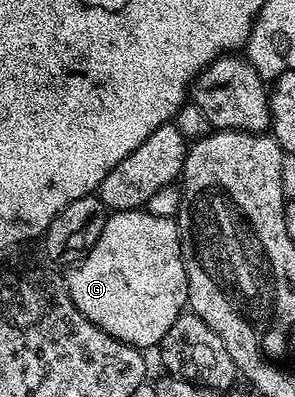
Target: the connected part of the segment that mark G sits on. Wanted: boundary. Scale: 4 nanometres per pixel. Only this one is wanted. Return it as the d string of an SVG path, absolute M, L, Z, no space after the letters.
M143 208L113 212L106 227L102 227L102 235L98 235L98 243L94 243L84 258L67 270L66 280L74 307L78 307L90 323L106 331L106 335L141 351L148 351L151 345L152 348L159 346L166 331L174 327L188 305L188 280L180 254L180 232L176 222L171 217L150 215Z

